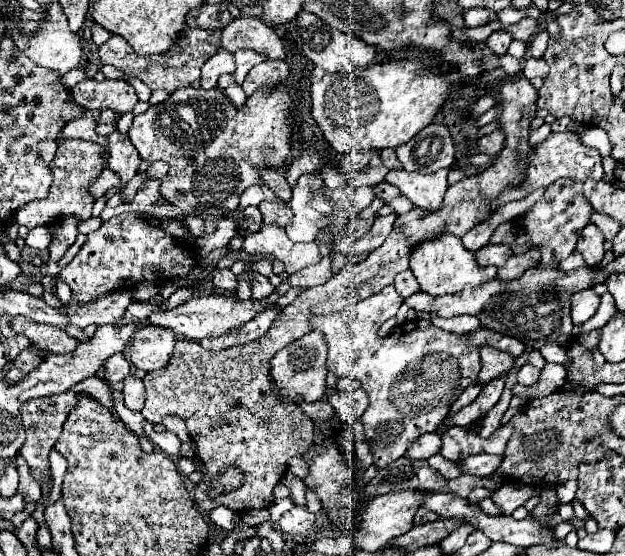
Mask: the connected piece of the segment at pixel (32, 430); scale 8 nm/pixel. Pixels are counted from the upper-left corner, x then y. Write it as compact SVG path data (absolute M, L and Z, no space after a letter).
M66 391L60 395L50 395L50 397L36 397L30 399L28 403L24 403L24 407L20 407L20 415L22 415L22 425L26 431L26 441L20 447L18 455L28 463L30 467L30 475L40 483L46 485L50 481L50 467L48 467L48 453L52 451L62 425L66 421L66 417L70 415L70 411L76 407L76 403L80 401L84 393L74 393L74 391Z

